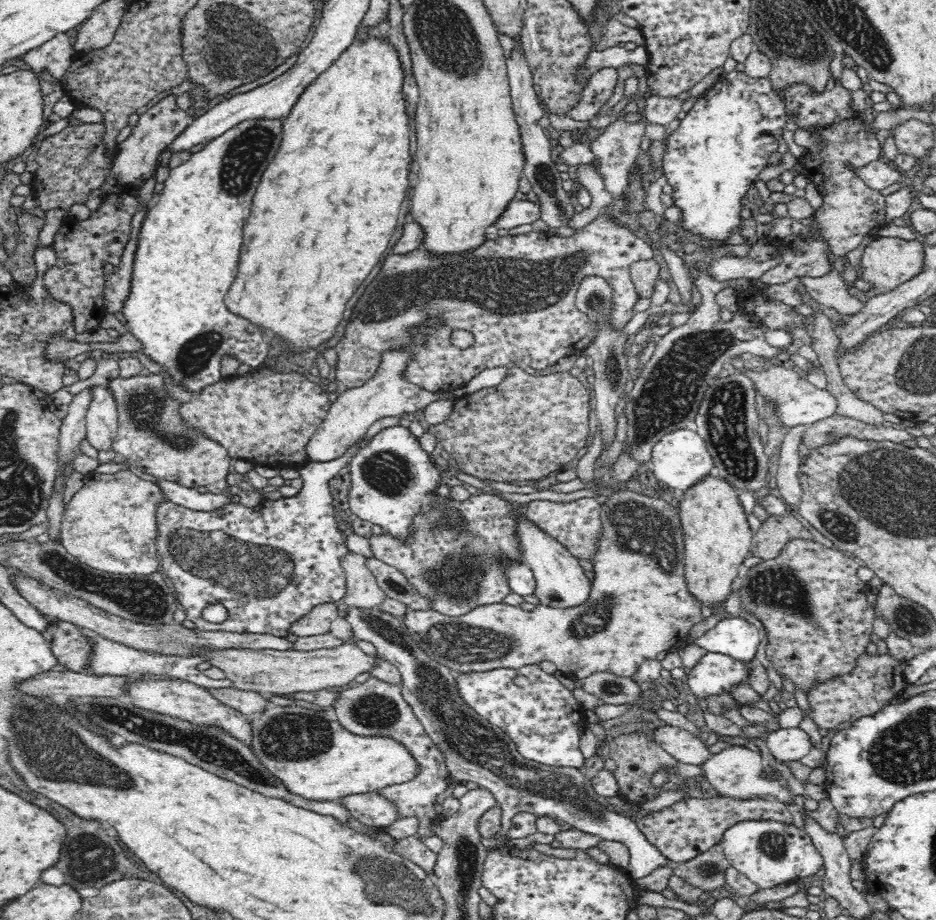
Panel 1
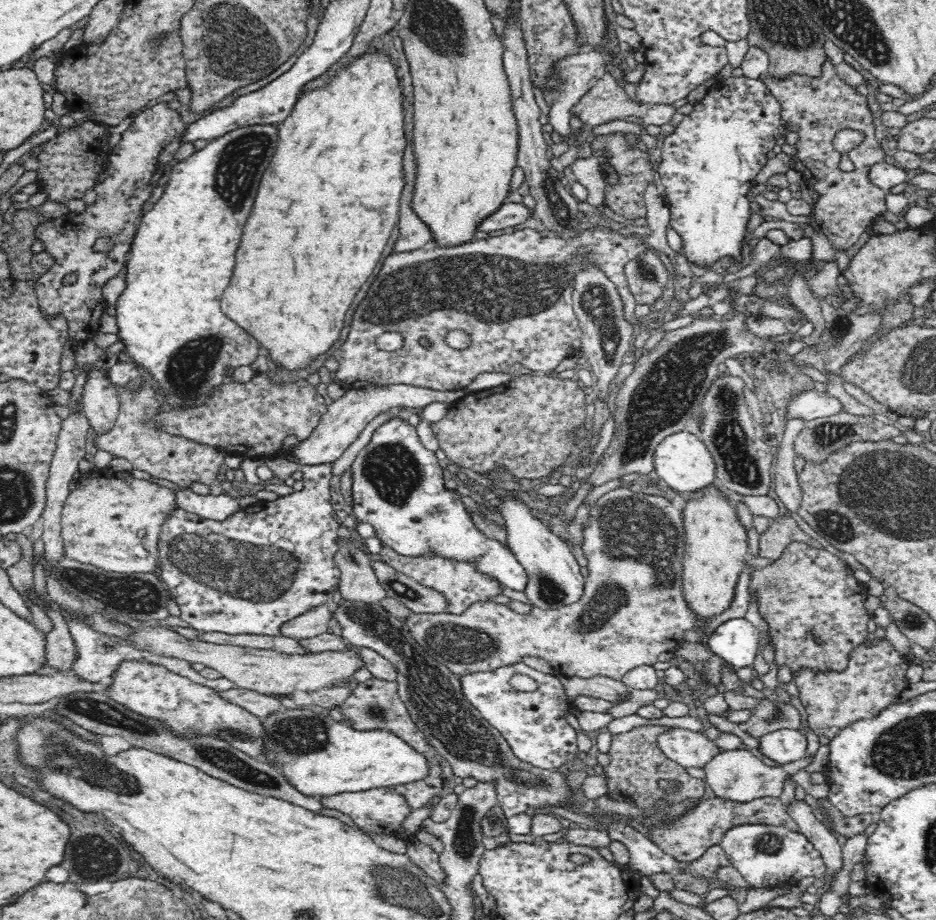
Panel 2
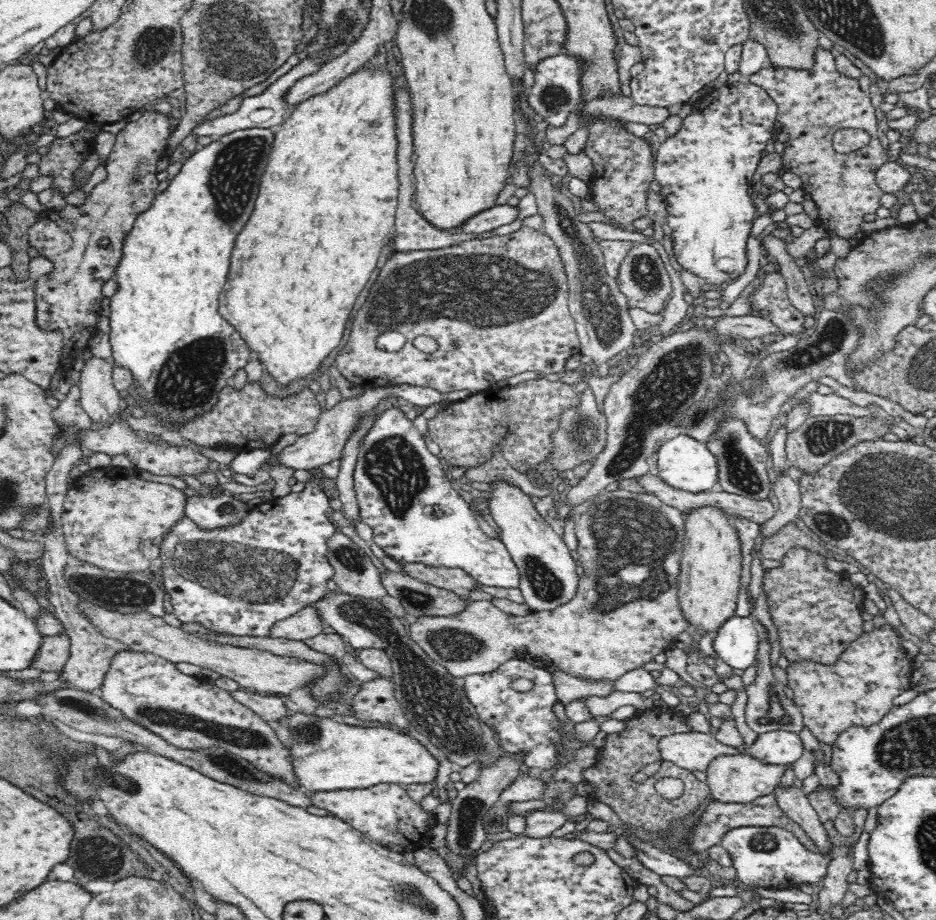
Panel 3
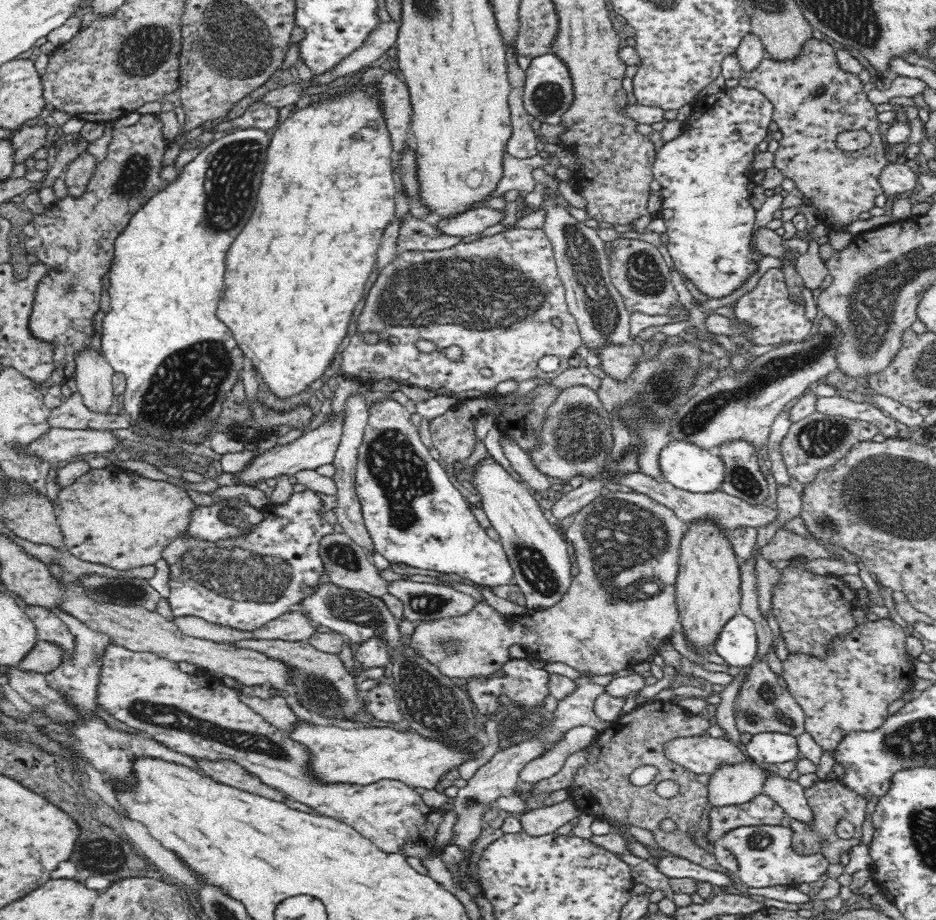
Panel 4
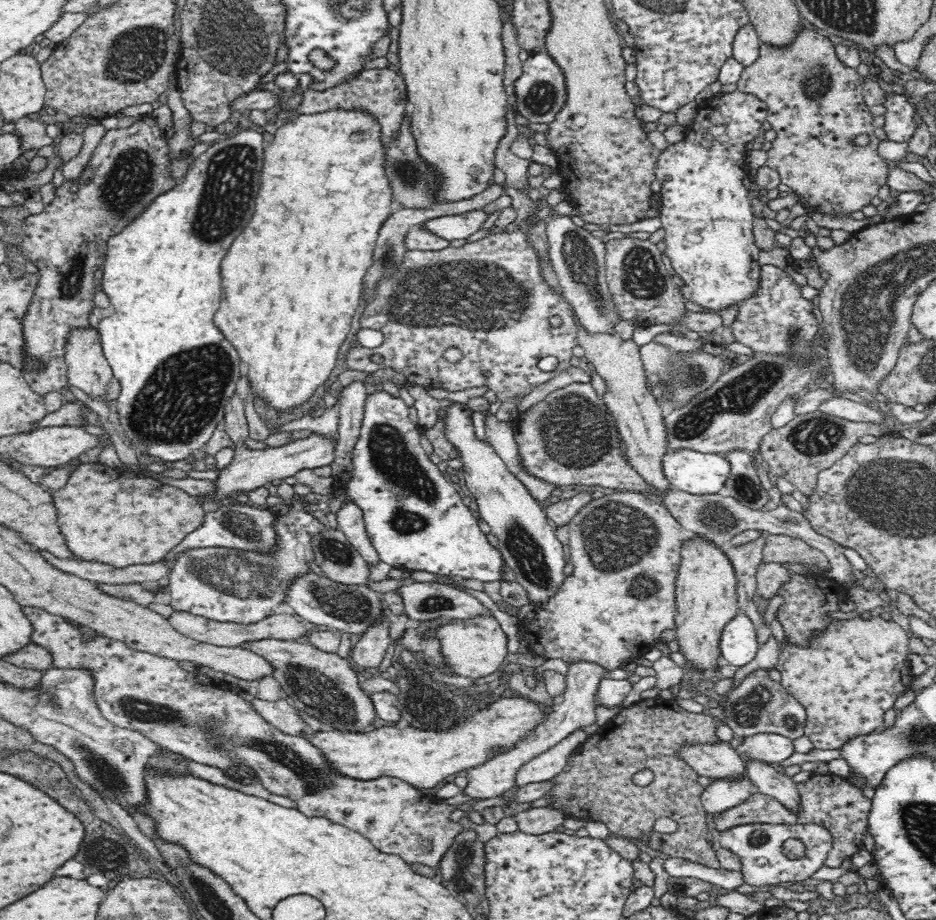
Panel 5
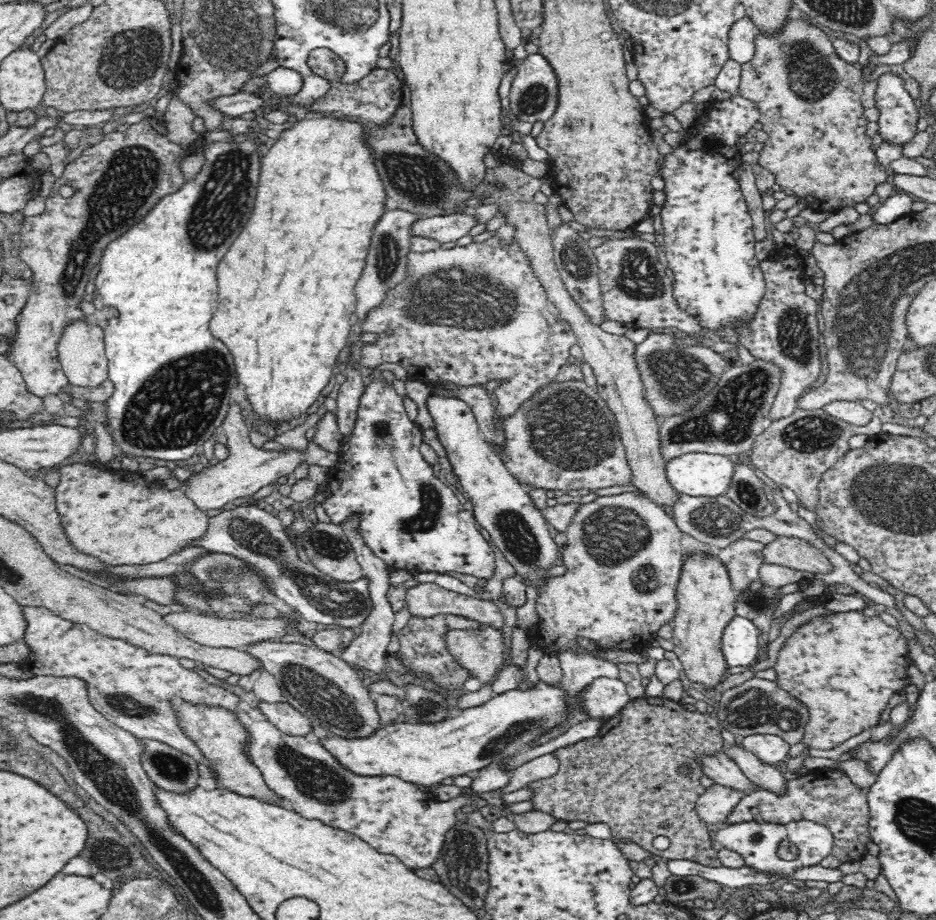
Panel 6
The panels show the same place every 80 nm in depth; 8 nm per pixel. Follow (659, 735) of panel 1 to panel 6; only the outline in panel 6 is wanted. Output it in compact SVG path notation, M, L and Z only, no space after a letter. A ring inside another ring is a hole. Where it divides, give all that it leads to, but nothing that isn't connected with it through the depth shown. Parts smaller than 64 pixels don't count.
M719 752L714 756L706 756L700 760L700 765L702 765L704 775L715 780L715 784L732 788L734 791L744 794L754 792L759 788L742 773L742 770L726 754Z

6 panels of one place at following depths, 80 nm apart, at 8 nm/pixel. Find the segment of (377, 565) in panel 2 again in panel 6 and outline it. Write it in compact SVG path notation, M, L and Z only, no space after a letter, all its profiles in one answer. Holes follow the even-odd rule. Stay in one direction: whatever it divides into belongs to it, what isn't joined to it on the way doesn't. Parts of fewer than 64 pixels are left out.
M420 583L407 590L406 604L413 616L455 614L488 625L502 634L504 615L494 601L456 593L436 583Z

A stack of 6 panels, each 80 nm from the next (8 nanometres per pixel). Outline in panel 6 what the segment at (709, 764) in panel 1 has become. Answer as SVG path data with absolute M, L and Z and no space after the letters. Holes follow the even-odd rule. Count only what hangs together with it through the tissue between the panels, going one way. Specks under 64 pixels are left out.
M715 784L700 795L696 804L696 815L705 826L725 827L727 818L745 794L732 788Z

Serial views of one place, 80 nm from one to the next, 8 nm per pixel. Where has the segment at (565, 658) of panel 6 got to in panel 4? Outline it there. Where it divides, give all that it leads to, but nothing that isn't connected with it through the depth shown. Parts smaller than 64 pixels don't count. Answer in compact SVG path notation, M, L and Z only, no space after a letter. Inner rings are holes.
M579 672L579 676L572 680L575 690L558 702L556 710L552 712L550 722L546 722L538 733L529 736L526 741L502 746L487 764L476 770L473 776L467 780L466 786L459 788L456 801L453 803L454 812L458 814L458 822L453 829L453 834L455 834L453 844L456 844L459 848L473 847L485 825L483 816L489 805L500 796L511 795L512 790L519 784L519 773L524 769L524 766L543 756L554 744L562 740L572 728L590 726L597 732L602 732L611 726L608 722L602 722L594 712L597 696L605 693L605 688L592 681L593 676L594 674L589 674L589 672Z

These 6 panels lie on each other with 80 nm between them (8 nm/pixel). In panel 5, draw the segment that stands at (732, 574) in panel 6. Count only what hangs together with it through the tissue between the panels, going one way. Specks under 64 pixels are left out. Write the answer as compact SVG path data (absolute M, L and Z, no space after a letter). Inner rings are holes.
M766 536L744 544L726 544L721 548L730 559L734 575L736 575L737 603L740 611L748 615L755 624L758 642L764 644L770 638L770 627L762 623L762 615L756 611L752 603L752 594L757 592L757 570L763 563L763 546Z

